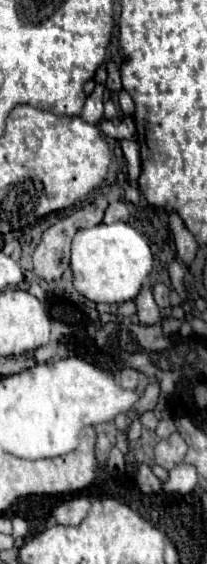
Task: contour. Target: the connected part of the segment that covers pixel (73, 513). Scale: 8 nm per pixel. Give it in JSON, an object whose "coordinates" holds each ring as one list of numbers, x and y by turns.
{"coordinates":[[73,498,73,500,67,500,67,502,59,504,53,510,53,516,55,516,57,524,79,526,87,518,89,510,91,510,91,502,87,498]]}

